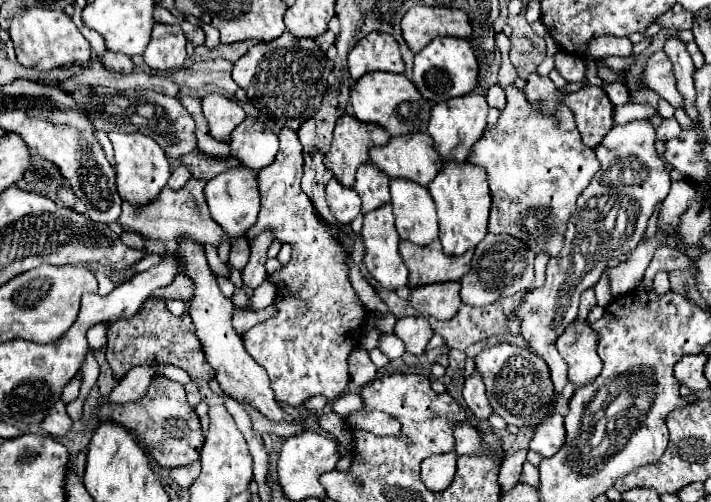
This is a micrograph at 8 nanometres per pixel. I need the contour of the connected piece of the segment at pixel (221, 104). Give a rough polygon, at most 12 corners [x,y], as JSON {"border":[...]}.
{"border":[[206,94],[202,112],[222,142],[246,118],[222,94]]}

